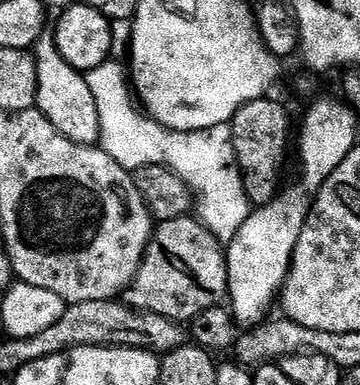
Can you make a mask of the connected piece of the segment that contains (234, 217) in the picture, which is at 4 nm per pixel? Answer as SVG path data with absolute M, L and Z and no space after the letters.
M109 60L86 74L101 121L100 149L129 172L138 171L143 166L164 166L177 174L194 195L195 217L221 243L231 242L254 209L254 203L248 199L244 187L240 164L236 160L236 139L232 137L231 125L194 132L166 128L149 118L138 105L130 85L129 71L120 66L119 61Z

